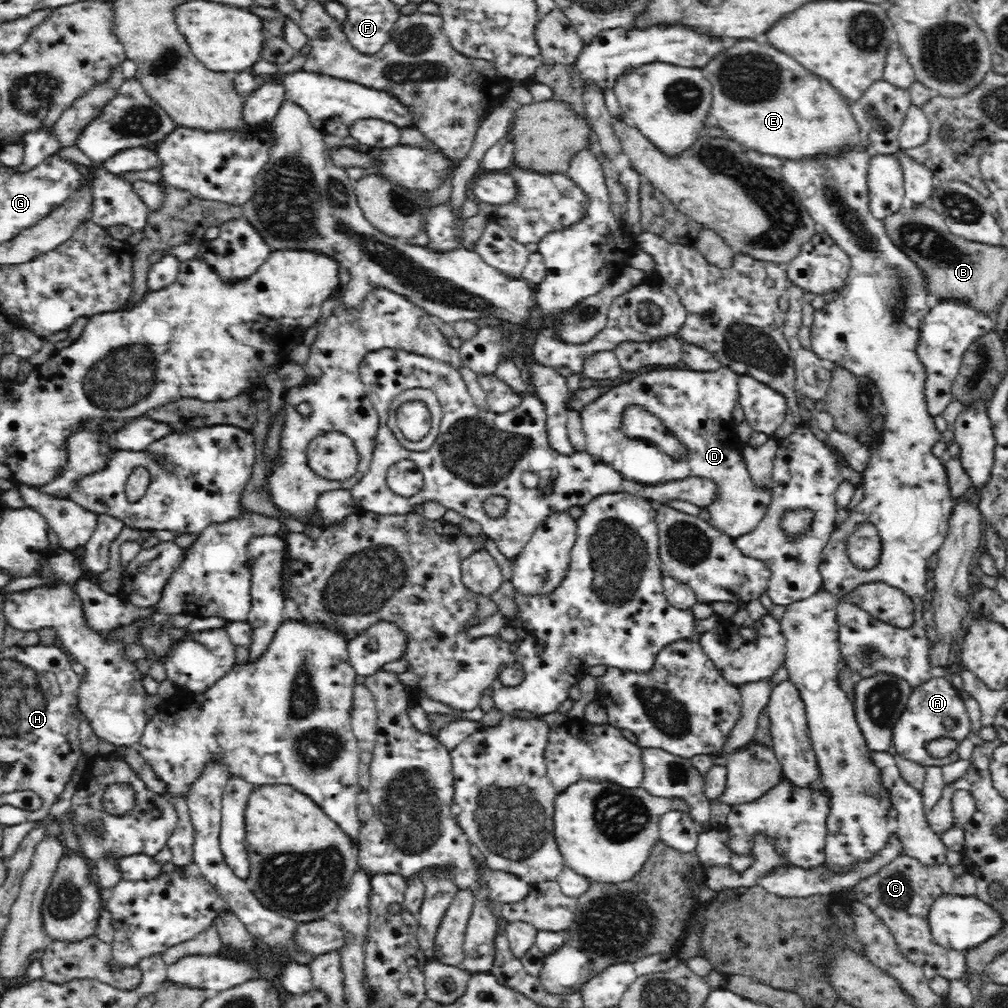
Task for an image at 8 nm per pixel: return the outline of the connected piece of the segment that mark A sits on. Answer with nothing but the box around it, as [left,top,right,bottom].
[891,673,971,767]

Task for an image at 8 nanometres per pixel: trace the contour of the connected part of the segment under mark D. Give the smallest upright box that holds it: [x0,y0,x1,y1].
[579,366,773,539]

